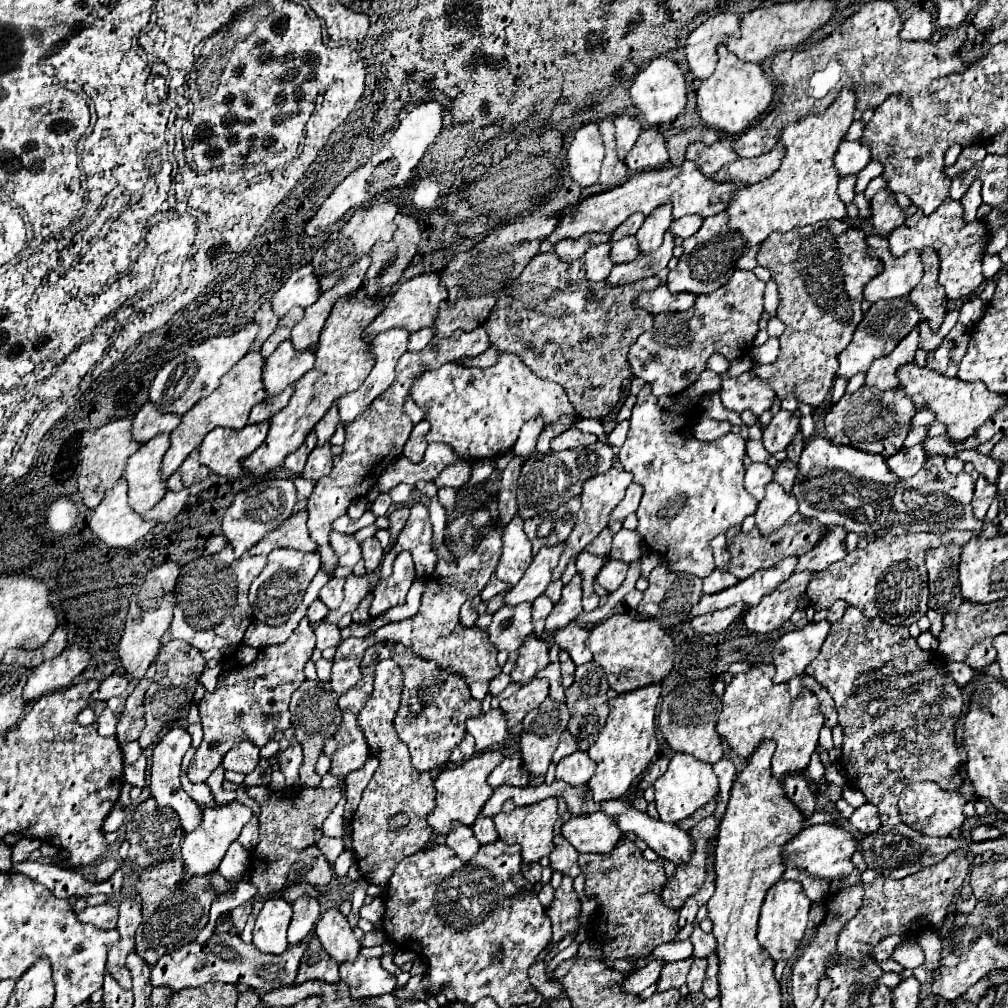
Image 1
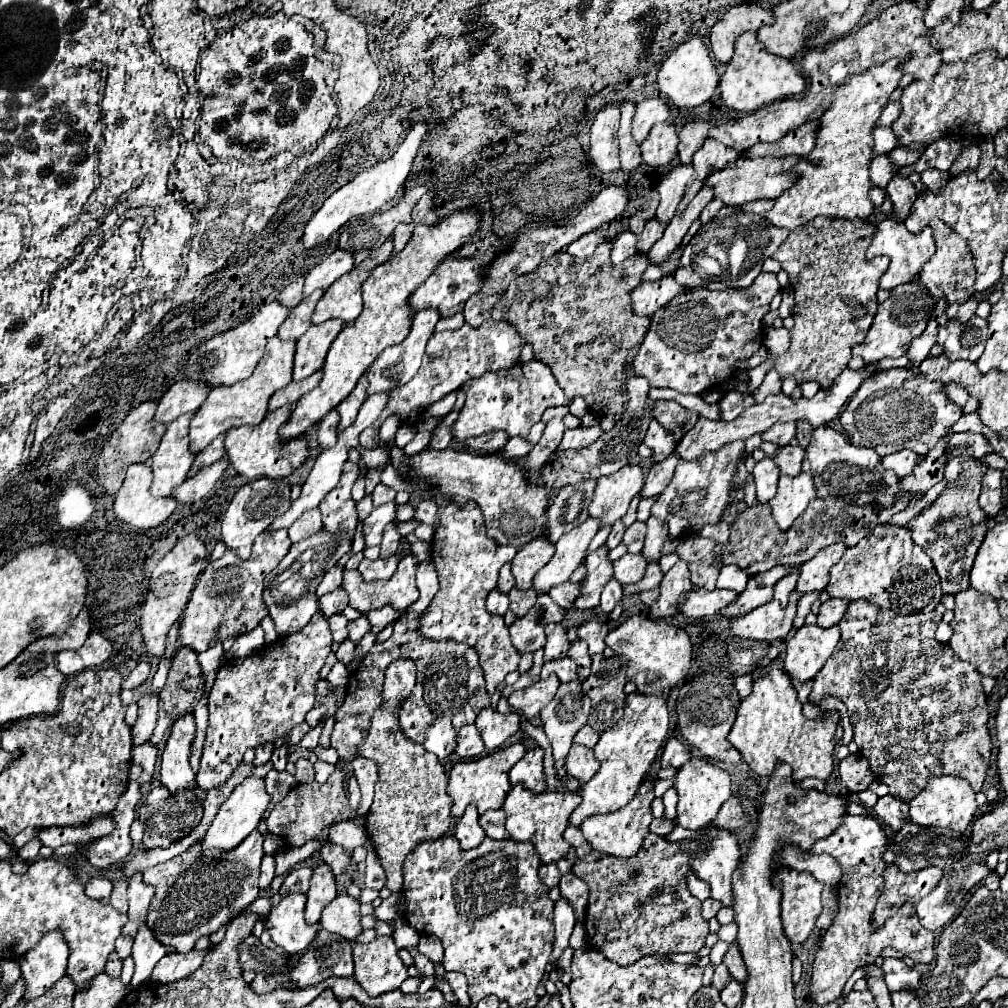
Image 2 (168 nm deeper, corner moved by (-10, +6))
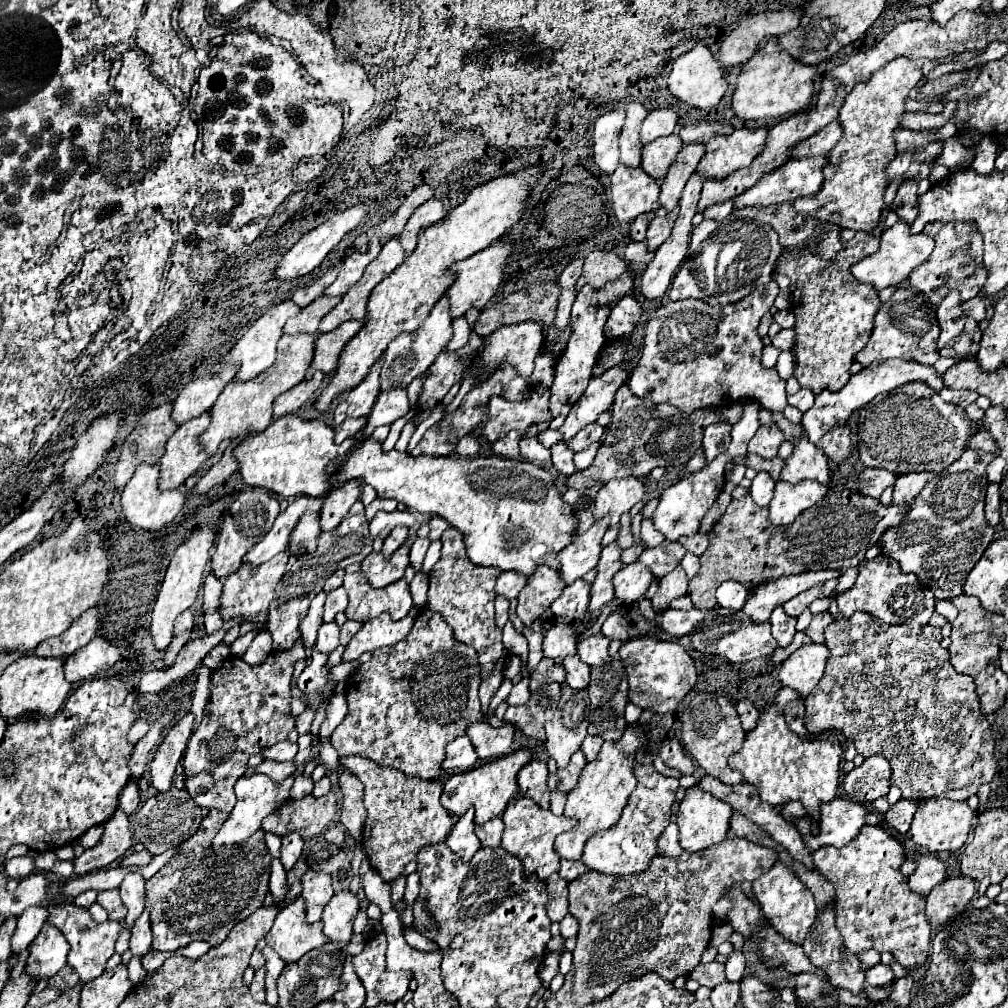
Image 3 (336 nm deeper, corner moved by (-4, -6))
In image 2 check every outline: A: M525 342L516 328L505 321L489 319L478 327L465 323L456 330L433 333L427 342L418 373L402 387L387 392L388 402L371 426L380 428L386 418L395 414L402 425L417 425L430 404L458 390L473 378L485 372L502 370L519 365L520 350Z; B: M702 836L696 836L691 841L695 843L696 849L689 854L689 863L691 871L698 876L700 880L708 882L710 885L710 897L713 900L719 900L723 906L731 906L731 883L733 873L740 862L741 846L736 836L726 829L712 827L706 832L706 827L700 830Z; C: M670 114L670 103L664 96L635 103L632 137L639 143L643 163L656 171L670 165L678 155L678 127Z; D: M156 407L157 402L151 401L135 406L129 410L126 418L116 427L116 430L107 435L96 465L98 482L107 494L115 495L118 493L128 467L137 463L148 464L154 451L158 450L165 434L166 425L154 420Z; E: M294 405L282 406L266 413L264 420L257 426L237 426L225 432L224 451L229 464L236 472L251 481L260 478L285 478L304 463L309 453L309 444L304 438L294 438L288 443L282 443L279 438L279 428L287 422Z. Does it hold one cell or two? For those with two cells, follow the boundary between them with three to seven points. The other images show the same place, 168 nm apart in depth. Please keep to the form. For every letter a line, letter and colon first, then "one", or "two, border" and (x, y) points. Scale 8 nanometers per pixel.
A: one
B: one
C: two, border (671, 120), (656, 123), (639, 143)
D: one
E: one

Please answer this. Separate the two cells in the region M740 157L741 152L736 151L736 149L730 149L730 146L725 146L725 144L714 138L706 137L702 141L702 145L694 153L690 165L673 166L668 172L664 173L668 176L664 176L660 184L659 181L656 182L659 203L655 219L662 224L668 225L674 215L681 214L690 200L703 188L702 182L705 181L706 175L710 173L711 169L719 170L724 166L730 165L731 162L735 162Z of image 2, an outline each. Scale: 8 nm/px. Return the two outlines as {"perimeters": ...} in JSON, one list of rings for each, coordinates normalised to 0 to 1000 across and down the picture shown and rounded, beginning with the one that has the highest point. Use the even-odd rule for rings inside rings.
{"perimeters":[[[[700,136],[687,156],[686,163],[688,166],[688,173],[681,184],[679,196],[673,203],[672,212],[676,212],[685,198],[697,187],[696,181],[699,180],[705,168],[713,169],[734,156],[735,151],[730,148],[724,148],[724,145],[719,145],[708,137]]],[[[671,164],[663,171],[663,175],[657,177],[657,181],[651,181],[653,188],[653,205],[650,217],[657,222],[663,223],[669,213],[672,213],[673,203],[677,201],[681,184],[688,173],[688,166],[685,164]]]]}

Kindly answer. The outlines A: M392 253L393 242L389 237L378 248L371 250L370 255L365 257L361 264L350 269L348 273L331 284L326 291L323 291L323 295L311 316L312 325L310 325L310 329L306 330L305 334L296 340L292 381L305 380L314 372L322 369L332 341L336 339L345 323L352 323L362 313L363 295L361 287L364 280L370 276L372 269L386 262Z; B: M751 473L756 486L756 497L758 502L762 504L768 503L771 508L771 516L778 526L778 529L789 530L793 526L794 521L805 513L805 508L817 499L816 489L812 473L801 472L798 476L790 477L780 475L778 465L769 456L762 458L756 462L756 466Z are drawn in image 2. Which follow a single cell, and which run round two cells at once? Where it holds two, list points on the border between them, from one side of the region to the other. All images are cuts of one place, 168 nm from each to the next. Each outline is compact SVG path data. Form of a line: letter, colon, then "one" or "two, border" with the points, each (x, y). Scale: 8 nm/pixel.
A: two, border (344, 323), (336, 318), (312, 325)
B: two, border (781, 475), (777, 480), (775, 493), (766, 502)

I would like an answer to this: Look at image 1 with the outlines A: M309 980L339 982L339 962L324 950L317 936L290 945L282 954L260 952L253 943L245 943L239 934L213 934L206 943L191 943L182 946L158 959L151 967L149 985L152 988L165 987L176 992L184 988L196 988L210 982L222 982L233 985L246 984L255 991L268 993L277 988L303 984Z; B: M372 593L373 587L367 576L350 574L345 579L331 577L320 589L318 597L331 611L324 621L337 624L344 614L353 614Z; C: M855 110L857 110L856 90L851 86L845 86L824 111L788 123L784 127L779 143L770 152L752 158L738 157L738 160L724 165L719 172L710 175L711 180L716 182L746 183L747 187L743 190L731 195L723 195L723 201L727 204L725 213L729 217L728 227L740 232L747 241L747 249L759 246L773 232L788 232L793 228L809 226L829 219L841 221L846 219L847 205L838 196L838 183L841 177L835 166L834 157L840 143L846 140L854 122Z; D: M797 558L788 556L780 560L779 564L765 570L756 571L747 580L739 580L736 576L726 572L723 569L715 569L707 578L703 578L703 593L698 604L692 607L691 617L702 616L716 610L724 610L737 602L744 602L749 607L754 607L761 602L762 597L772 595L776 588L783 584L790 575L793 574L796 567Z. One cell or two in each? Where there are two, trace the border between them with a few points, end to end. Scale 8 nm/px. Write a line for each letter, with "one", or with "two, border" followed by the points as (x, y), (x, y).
A: two, border (307, 941), (297, 967), (295, 982)
B: two, border (345, 579), (341, 604), (331, 611)
C: two, border (778, 143), (781, 143), (786, 149), (780, 165), (767, 177), (747, 185)
D: two, border (739, 581), (721, 591), (703, 593)

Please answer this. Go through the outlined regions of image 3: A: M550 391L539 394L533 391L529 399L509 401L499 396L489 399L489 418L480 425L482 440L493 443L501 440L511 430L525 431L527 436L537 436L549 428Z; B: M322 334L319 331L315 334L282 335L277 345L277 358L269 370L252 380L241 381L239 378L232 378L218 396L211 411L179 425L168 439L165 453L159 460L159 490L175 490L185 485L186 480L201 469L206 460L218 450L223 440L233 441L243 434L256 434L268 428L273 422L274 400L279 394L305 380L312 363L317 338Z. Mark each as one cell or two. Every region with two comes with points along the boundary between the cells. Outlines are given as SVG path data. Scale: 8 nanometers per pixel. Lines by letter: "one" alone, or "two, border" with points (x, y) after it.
A: one
B: two, border (211, 411), (209, 424), (199, 436), (199, 443), (208, 457)

